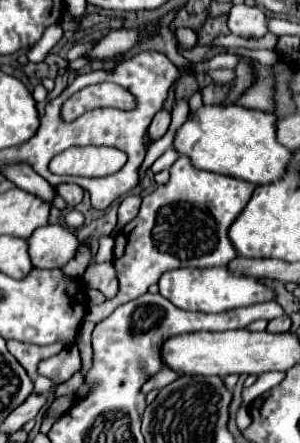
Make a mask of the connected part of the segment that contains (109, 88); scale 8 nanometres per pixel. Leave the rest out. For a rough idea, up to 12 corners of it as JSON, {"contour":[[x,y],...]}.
{"contour":[[101,83],[69,97],[61,119],[73,121],[93,107],[131,110],[135,97],[113,83]]}

